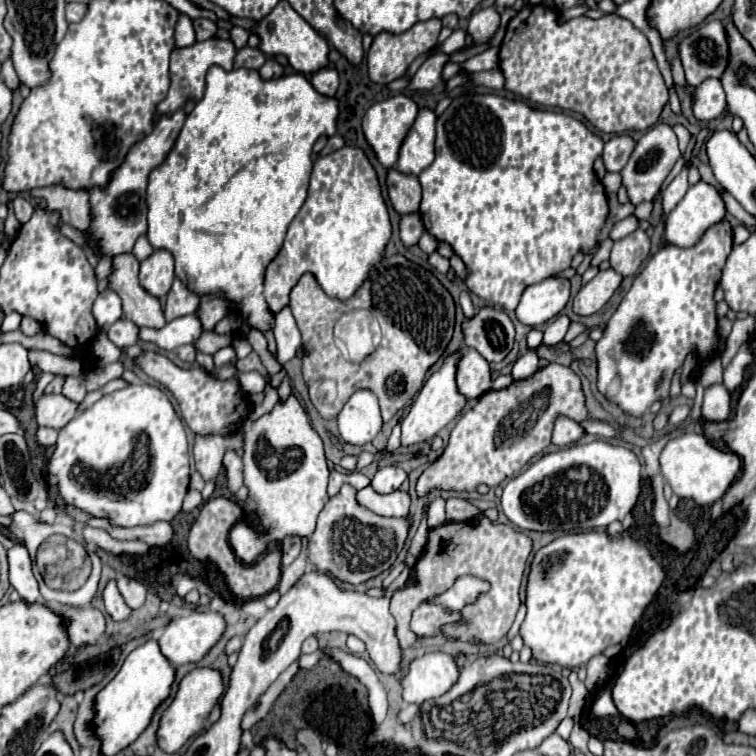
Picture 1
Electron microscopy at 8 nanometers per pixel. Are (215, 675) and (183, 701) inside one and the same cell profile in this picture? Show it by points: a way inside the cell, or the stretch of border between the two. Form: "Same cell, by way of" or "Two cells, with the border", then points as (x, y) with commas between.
Same cell, by way of (197, 685)

